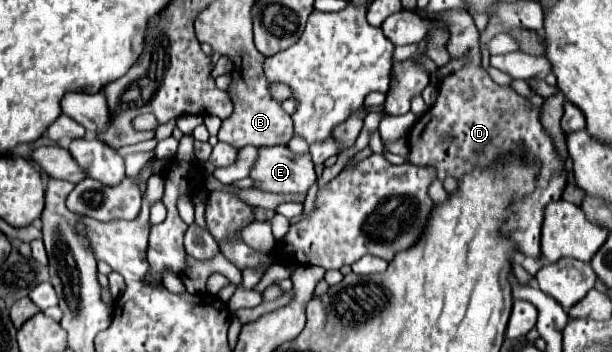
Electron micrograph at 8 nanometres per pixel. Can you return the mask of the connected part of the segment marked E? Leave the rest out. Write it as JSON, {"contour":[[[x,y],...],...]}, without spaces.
{"contour":[[[287,145],[275,147],[259,147],[259,161],[255,161],[255,169],[251,169],[253,187],[269,193],[305,193],[315,181],[315,169],[311,155],[295,155]]]}

